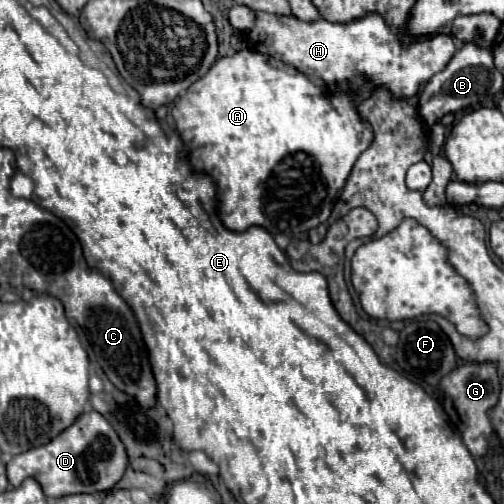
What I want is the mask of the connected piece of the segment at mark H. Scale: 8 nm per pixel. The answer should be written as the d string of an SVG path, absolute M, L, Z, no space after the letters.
M270 13L256 15L256 27L246 33L250 41L248 45L254 51L294 65L300 73L320 77L326 83L342 83L364 77L372 81L374 87L388 89L392 99L416 97L420 85L428 83L438 71L442 71L456 53L454 39L444 33L434 33L428 39L404 45L400 33L392 31L378 13L368 13L350 23L330 23L326 19L306 23L296 17L278 17Z

